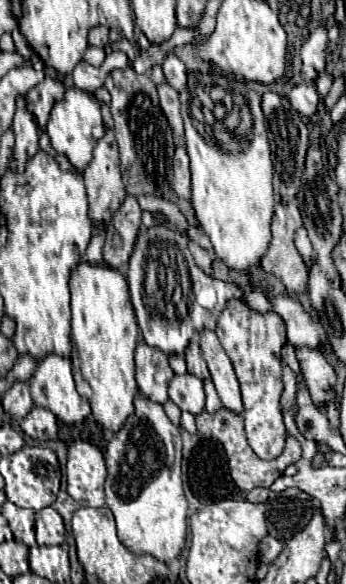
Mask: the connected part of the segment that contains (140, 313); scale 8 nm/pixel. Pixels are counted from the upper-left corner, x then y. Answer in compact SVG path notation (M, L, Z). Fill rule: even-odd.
M165 225L139 231L135 251L129 261L127 279L143 341L167 355L183 355L195 331L203 331L205 325L215 327L217 317L231 297L243 297L251 309L259 313L269 311L269 301L261 289L235 287L203 273L187 249L187 239Z

